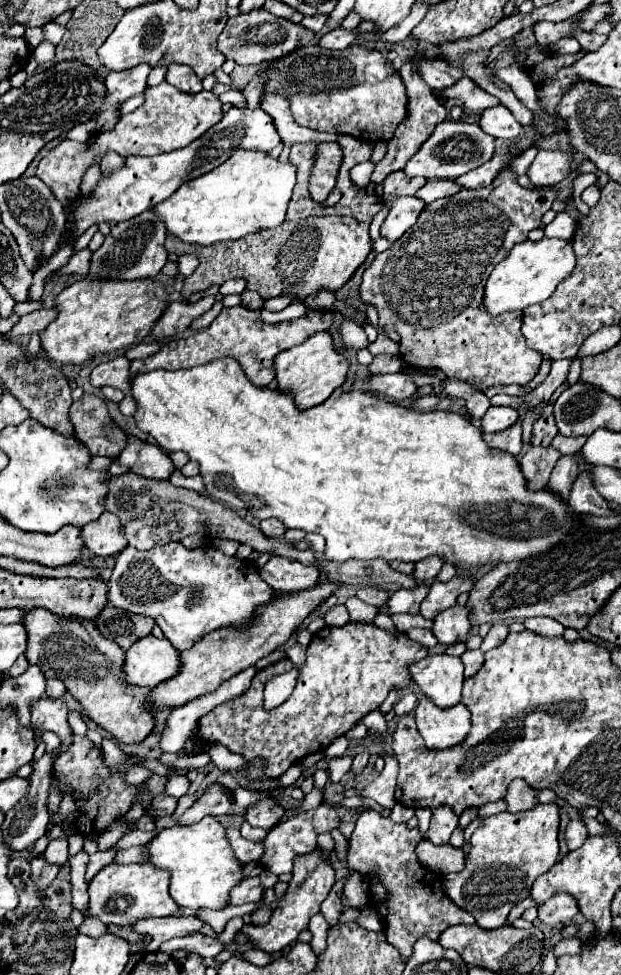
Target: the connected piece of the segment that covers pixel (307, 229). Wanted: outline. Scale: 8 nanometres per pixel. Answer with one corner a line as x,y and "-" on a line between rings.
340,135
338,143
342,145
344,151
344,163
340,167
338,177
342,199
334,207
326,207
322,203
312,201
308,193
308,175
312,171
318,143
296,143
292,147
290,161
298,169
298,183
288,203
286,219
280,227
252,233
232,243
214,243
208,247
192,243
188,245
168,235
166,251
178,255
194,253
200,259
198,269
184,279
182,297
188,299
196,291
204,291
210,285
222,285
224,281
234,277
244,277
248,283
246,289
256,291
264,299
278,295
294,295
298,299
306,299
318,289
338,291
372,251
372,239
368,235
368,227
372,223
372,217
382,209
382,197
368,195
364,187
354,185
350,179
350,169
370,159
372,145
368,141
354,139
350,135

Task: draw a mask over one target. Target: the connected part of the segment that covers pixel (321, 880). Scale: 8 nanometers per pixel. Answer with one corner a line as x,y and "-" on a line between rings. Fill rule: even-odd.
318,849
312,851
310,855
296,857
292,873
294,873
294,877
288,885
288,891
280,899
278,907
272,911
268,923
264,923
264,925
244,925
240,929
244,935
248,935
248,941
252,943
254,949
260,949
260,951
266,951
266,953
276,953
276,951
282,951
284,947
288,947
290,943
294,943
296,937
300,935
300,931
304,931
308,927
310,917
320,911
320,903
328,897
328,893
334,885
334,867
332,867
332,863
322,859

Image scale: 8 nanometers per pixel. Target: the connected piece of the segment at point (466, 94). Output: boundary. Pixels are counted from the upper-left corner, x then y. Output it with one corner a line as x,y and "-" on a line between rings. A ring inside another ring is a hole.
462,77
454,89
450,87
446,91
442,91
442,95
452,101
462,101
462,105
466,105
466,109
472,113
480,113
480,111
500,103
496,97
492,97
486,91
482,91
480,87
476,87
476,83
472,83
472,79
468,79
468,77

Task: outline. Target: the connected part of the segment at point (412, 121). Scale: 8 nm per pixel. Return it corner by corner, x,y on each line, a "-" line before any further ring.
416,51
412,55
408,55
400,67
400,75
406,83
406,91
408,91
408,119
396,129
396,135
388,141
388,153
386,157
376,165
374,173
372,173
372,183
380,185
390,173
398,171
398,169
404,169
404,163
408,163
408,159
416,153
416,147
420,147
420,143
424,143
424,139
428,139
428,135
434,131
434,127
438,123
442,123
446,117
448,117
448,109
432,95
432,89
424,83
424,79
420,79
420,73
416,73
416,59
420,57
422,53

